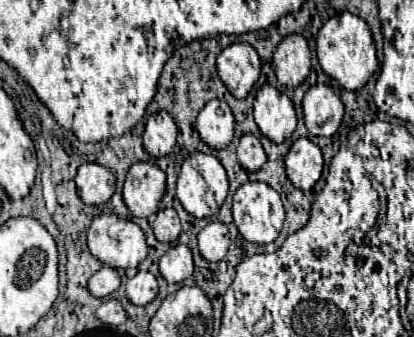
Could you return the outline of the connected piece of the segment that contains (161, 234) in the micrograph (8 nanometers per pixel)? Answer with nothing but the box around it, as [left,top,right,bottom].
[152,207,182,243]

